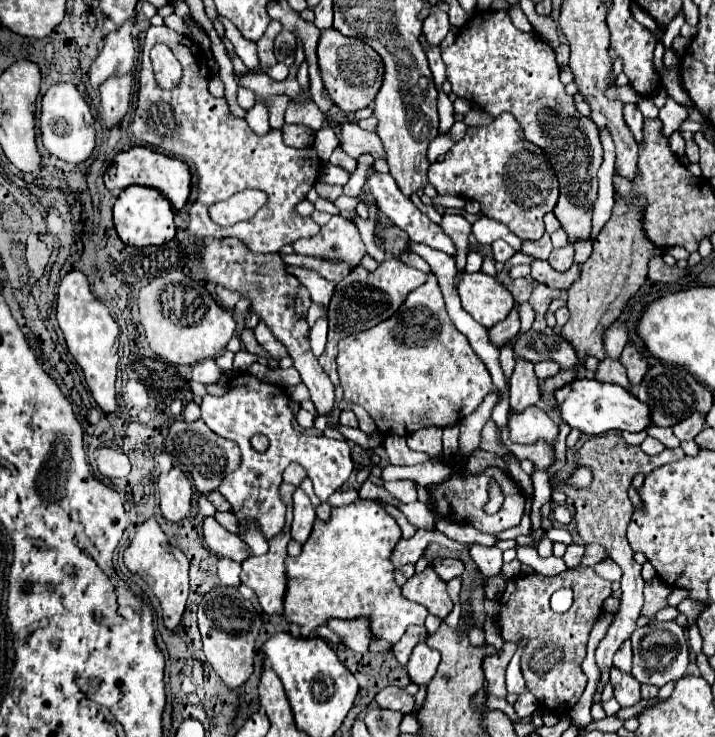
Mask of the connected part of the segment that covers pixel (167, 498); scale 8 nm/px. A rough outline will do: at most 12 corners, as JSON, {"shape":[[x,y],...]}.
{"shape":[[181,468],[159,476],[161,514],[169,522],[191,510],[191,484]]}

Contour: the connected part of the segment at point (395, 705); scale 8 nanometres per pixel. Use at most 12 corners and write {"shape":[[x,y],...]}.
{"shape":[[387,686],[375,696],[377,706],[413,710],[413,696],[403,688]]}

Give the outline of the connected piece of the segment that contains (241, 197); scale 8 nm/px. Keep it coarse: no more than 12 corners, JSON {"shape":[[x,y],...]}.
{"shape":[[243,190],[211,206],[219,226],[251,218],[267,204],[261,190]]}

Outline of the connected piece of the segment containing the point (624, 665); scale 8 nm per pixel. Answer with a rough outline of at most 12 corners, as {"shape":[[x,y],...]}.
{"shape":[[625,640],[613,658],[613,666],[631,670],[631,642]]}

